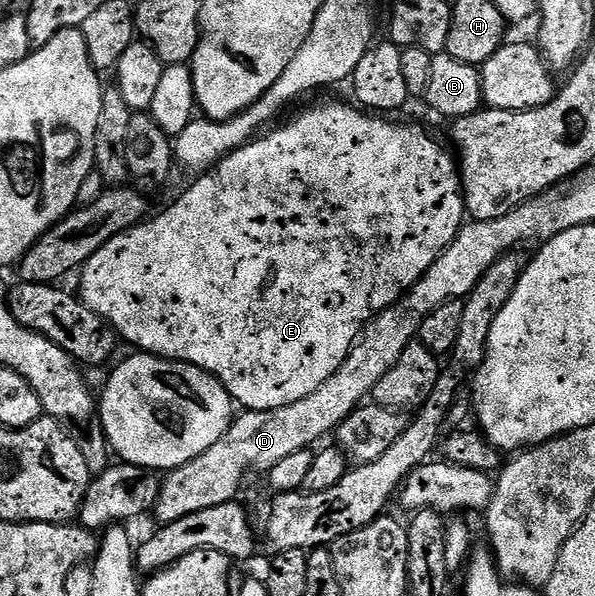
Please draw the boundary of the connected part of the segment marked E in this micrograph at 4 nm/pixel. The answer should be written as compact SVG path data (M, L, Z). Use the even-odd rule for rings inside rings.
M323 101L320 105L309 106L304 113L297 114L288 125L283 125L280 129L272 128L270 132L263 135L268 135L268 137L260 136L258 139L248 141L246 145L242 145L237 151L233 151L228 157L224 157L215 168L196 176L192 180L195 182L192 183L191 189L185 190L164 213L157 214L155 218L152 216L150 219L134 225L133 228L126 229L124 233L119 233L113 239L109 239L109 243L100 247L90 257L87 264L82 266L83 293L81 292L81 300L83 304L89 306L97 316L103 318L122 340L124 337L129 344L135 345L131 347L136 350L151 353L154 357L164 357L167 361L186 361L188 365L195 365L198 369L204 369L207 373L212 373L229 391L232 402L238 403L240 406L243 404L242 408L244 410L269 411L277 407L289 407L289 403L297 403L297 399L305 399L309 395L313 395L313 391L317 391L317 387L321 387L321 383L325 383L325 379L333 376L341 367L341 363L345 363L349 351L359 340L359 334L362 333L363 328L377 314L385 311L407 294L407 291L413 287L413 283L417 283L417 279L421 279L421 275L425 275L425 271L429 271L429 267L433 267L433 263L437 263L437 259L446 251L449 243L453 243L453 239L465 224L463 182L452 150L446 144L443 146L433 134L426 133L419 125L394 125L391 121L382 121L384 119L382 116L372 115L354 104L351 105L342 105L339 101Z

